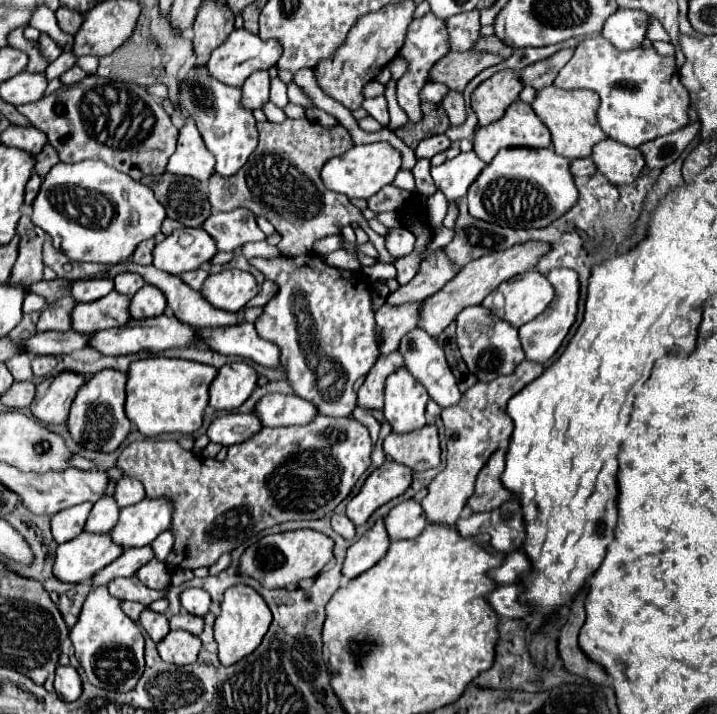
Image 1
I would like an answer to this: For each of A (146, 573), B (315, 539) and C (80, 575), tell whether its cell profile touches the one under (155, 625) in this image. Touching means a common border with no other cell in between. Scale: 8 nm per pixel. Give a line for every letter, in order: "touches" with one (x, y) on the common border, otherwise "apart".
A: apart
B: apart
C: apart

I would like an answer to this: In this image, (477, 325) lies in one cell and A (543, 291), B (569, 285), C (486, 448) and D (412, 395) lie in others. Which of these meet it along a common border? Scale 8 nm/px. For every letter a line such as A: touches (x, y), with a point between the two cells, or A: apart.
A: touches (498, 317)
B: touches (520, 344)
C: touches (502, 375)
D: apart

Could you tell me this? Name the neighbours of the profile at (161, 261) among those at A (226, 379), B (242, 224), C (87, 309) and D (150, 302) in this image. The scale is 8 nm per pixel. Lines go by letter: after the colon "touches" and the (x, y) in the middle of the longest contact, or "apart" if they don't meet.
A: apart
B: touches (211, 236)
C: apart
D: apart

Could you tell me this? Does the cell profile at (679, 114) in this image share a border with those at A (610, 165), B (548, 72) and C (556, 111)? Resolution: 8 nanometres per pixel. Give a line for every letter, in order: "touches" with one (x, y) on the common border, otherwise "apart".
A: touches (622, 143)
B: touches (563, 66)
C: touches (596, 109)

